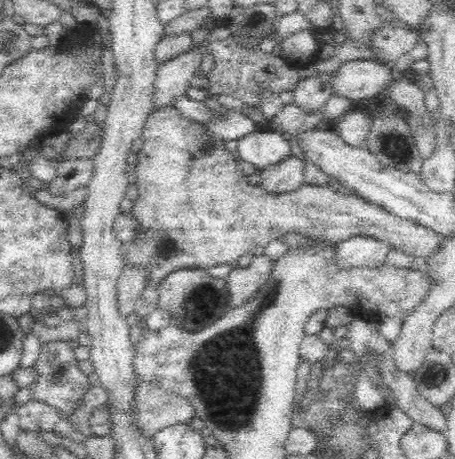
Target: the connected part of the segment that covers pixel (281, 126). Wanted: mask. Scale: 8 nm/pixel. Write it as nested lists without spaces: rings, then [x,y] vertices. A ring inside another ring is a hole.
[[[292,104],[285,105],[277,115],[266,119],[262,127],[273,132],[289,133],[295,138],[299,133],[305,133],[309,129],[316,129],[318,125],[327,120],[322,110],[315,114],[307,114],[297,105]]]

